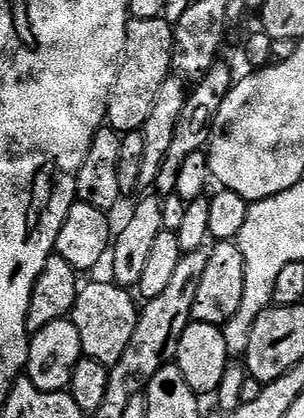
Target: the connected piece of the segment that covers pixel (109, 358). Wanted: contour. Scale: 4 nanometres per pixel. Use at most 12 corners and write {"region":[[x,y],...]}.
{"region":[[115,282],[76,293],[83,355],[114,365],[134,338],[138,304]]}

